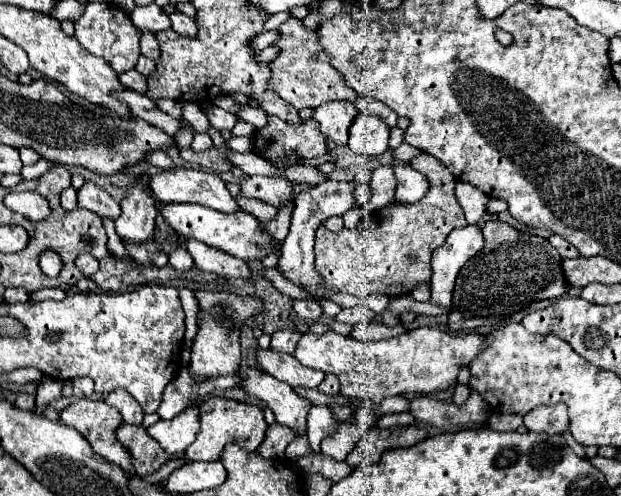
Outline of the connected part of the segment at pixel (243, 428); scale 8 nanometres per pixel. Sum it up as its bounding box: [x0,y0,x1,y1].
[185,397,269,461]

